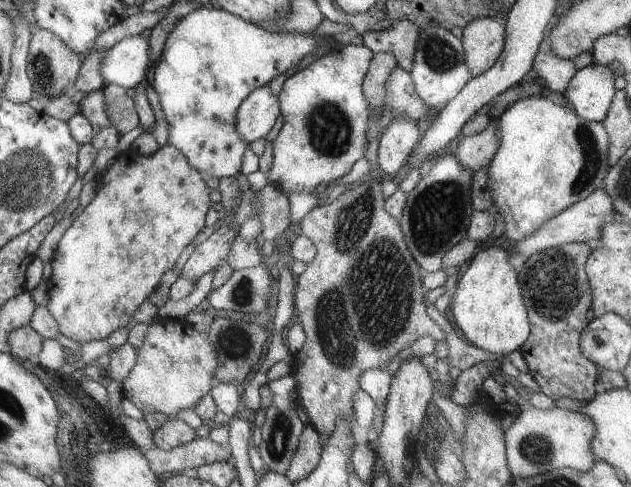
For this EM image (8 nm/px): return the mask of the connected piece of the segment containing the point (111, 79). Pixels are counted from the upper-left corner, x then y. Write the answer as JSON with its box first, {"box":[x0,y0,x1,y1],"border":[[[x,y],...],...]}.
{"box":[100,36,152,90],"border":[[[132,36],[118,42],[102,58],[100,74],[106,80],[106,86],[118,84],[126,90],[136,90],[146,74],[152,74],[150,68],[150,40],[144,36]]]}

